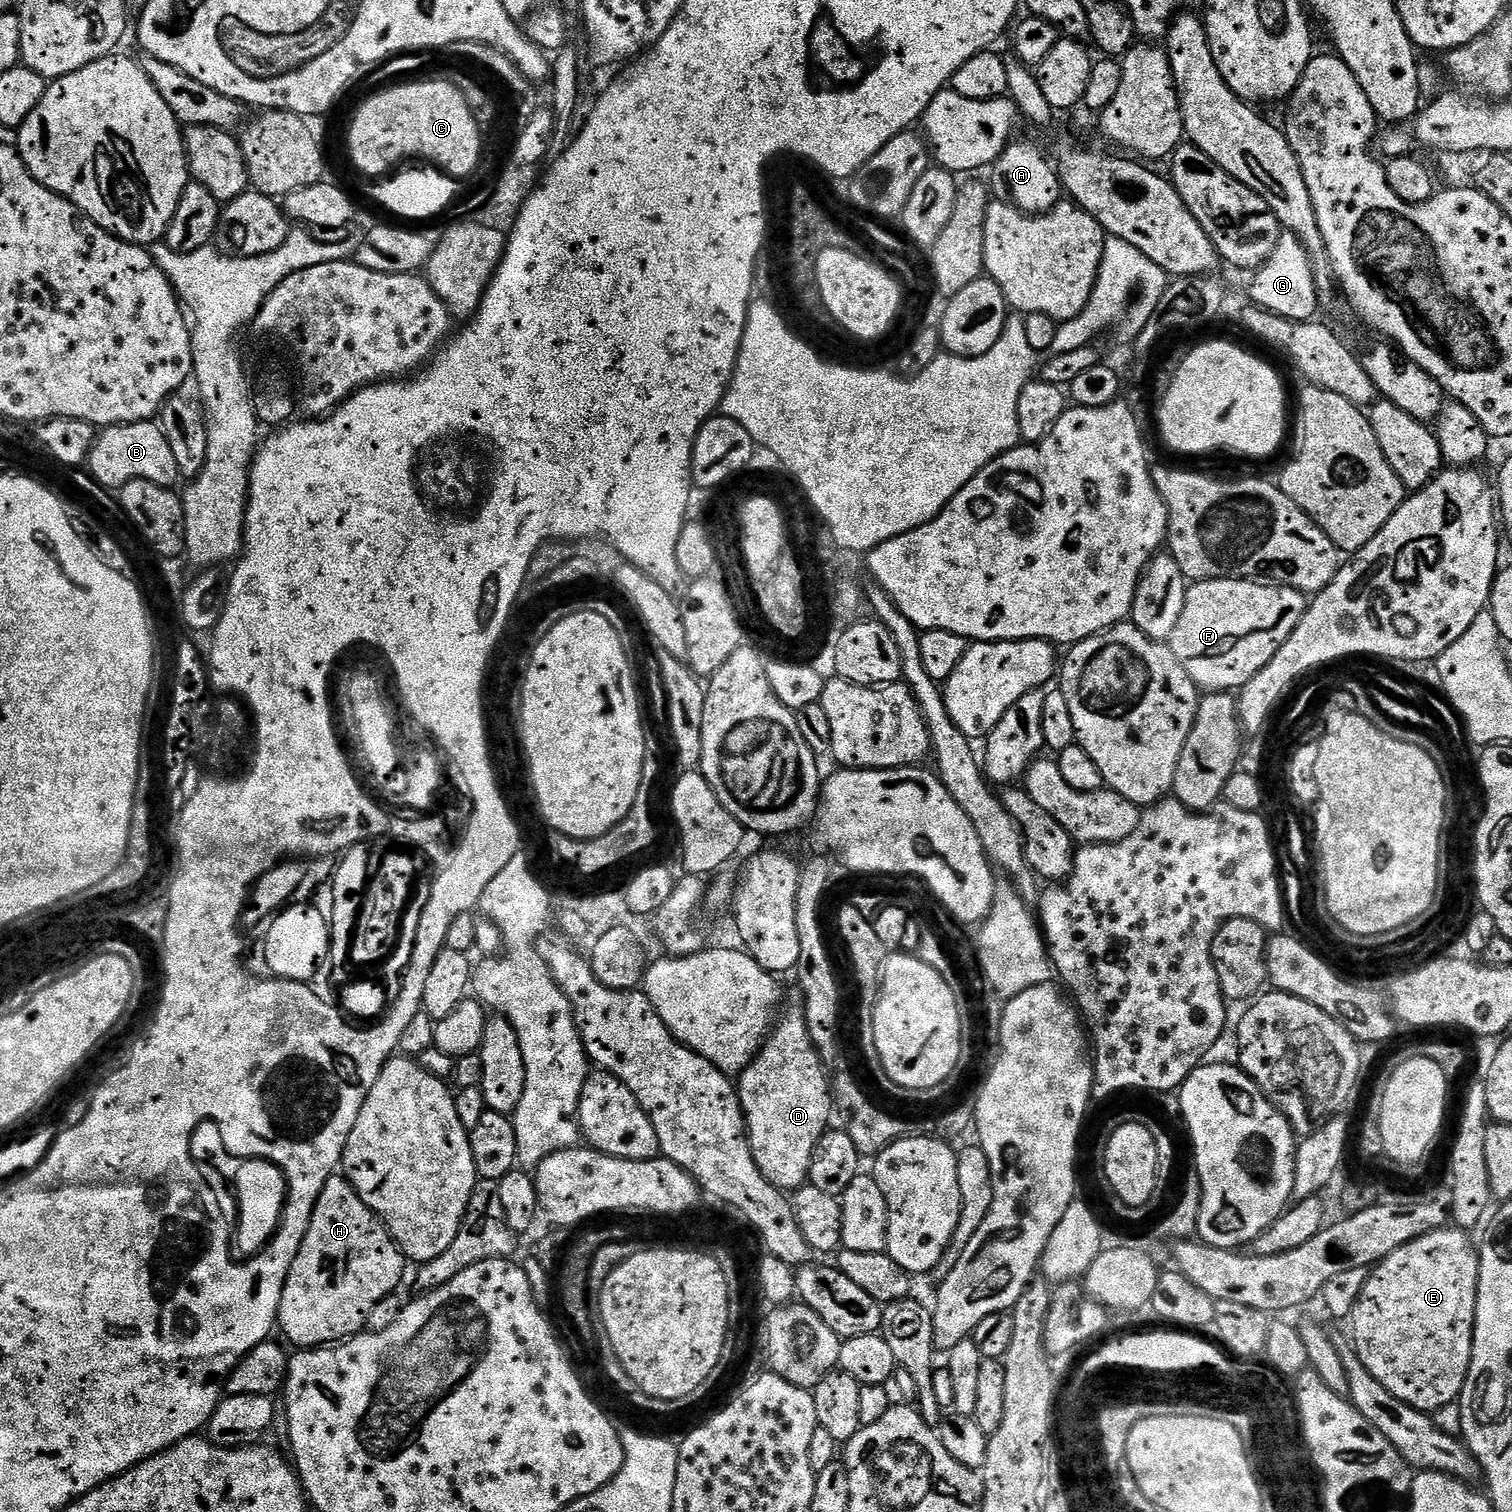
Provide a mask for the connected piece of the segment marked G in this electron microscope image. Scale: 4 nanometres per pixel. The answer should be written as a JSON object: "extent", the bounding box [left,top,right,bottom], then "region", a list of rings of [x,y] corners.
{"extent":[1252,231,1321,322],"region":[[[1281,231],[1274,254],[1261,268],[1255,269],[1252,280],[1252,300],[1255,307],[1271,312],[1293,322],[1308,322],[1313,319],[1316,308],[1321,307],[1320,295],[1316,289],[1316,269],[1312,258],[1293,232]]]}

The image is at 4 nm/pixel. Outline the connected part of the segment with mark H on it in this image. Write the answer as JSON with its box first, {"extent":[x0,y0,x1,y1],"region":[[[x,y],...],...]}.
{"extent":[278,1174,406,1350],"region":[[[343,1174],[329,1176],[326,1186],[322,1186],[306,1234],[291,1261],[290,1274],[282,1290],[278,1328],[284,1331],[290,1343],[296,1344],[292,1346],[300,1350],[332,1346],[365,1331],[370,1310],[401,1287],[399,1284],[404,1280],[406,1265],[406,1257],[387,1226],[378,1219],[374,1210],[370,1210],[370,1206],[366,1206],[366,1202],[362,1202],[362,1198],[358,1198],[354,1186],[350,1186]]]}

